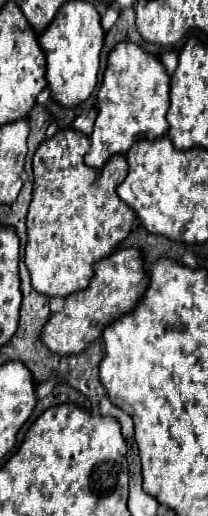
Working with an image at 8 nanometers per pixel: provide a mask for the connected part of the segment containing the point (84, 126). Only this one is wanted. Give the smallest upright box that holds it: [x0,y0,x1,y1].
[73,109,95,135]

